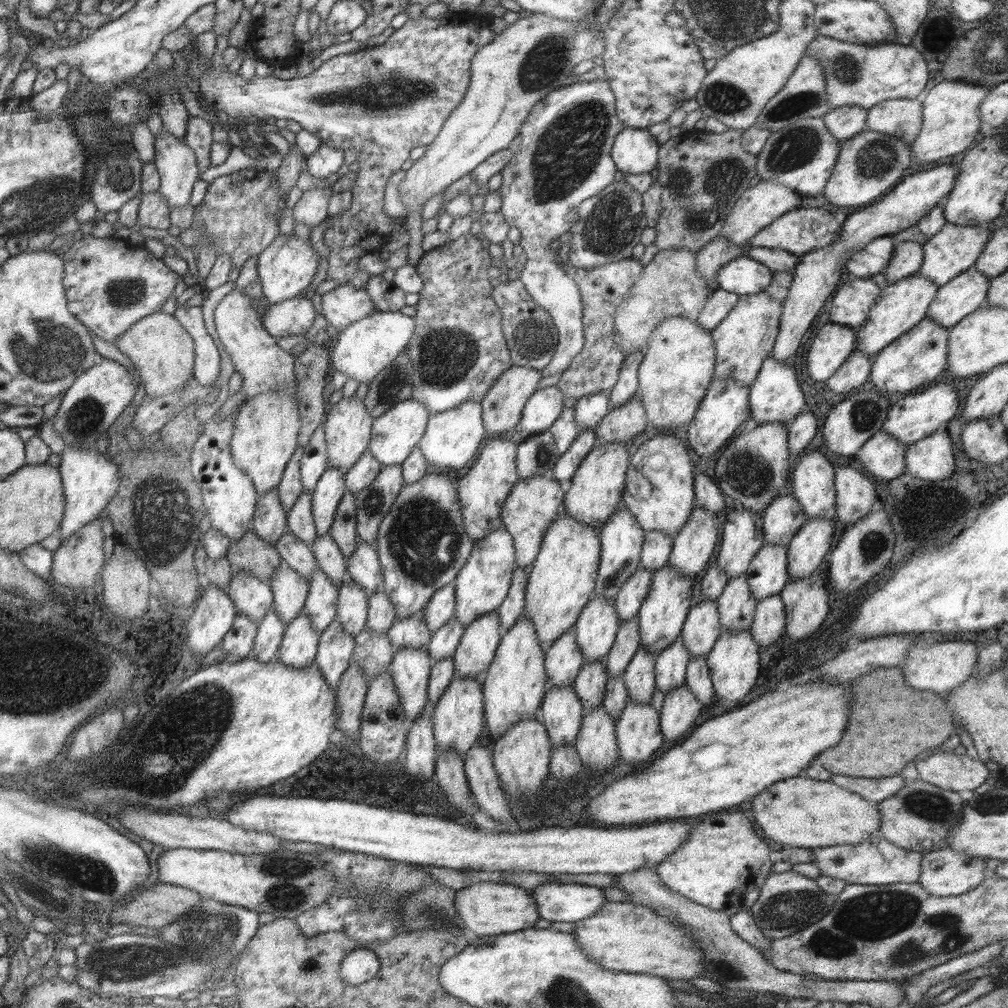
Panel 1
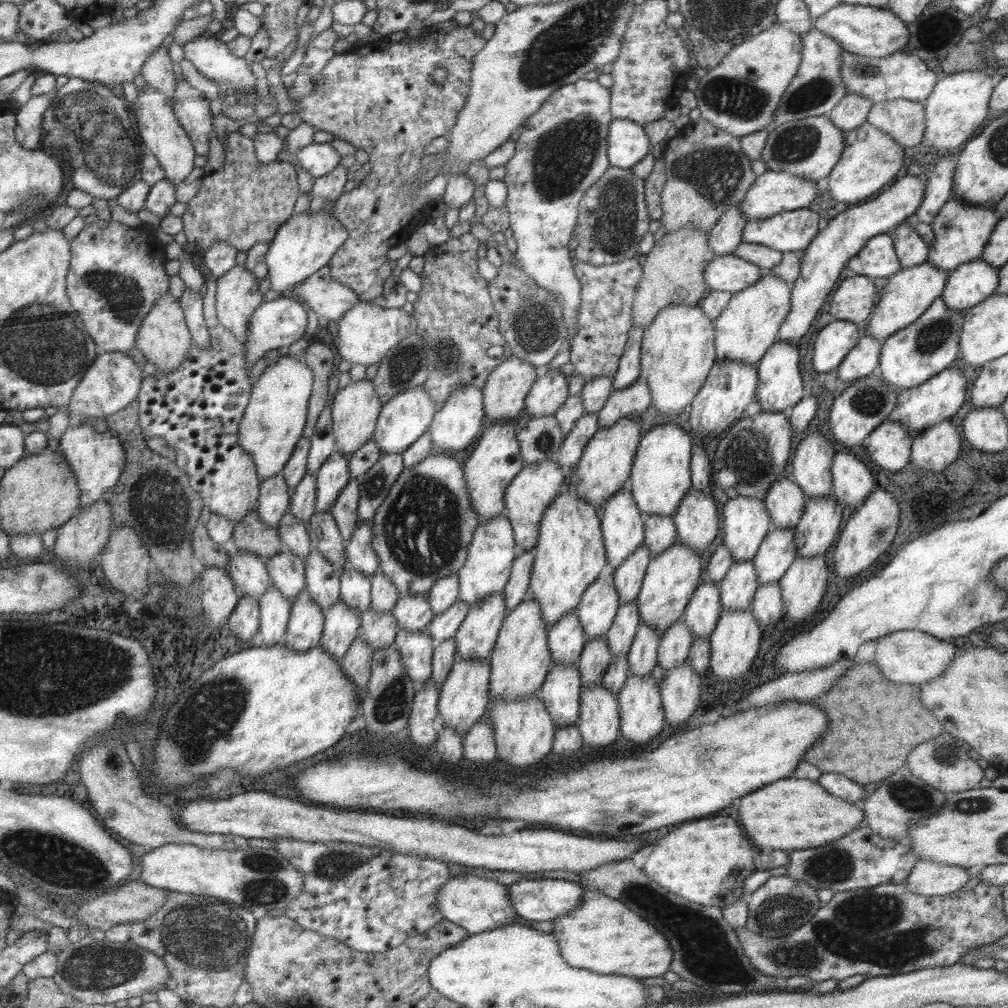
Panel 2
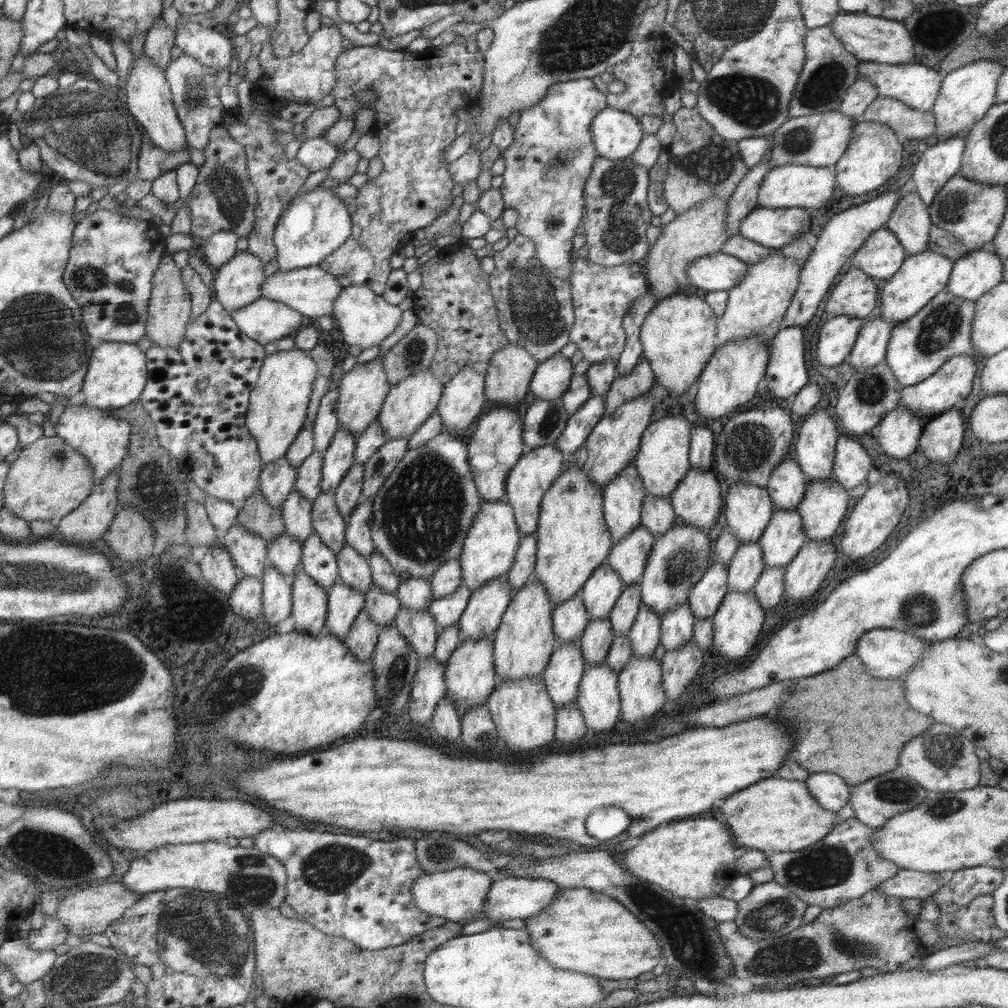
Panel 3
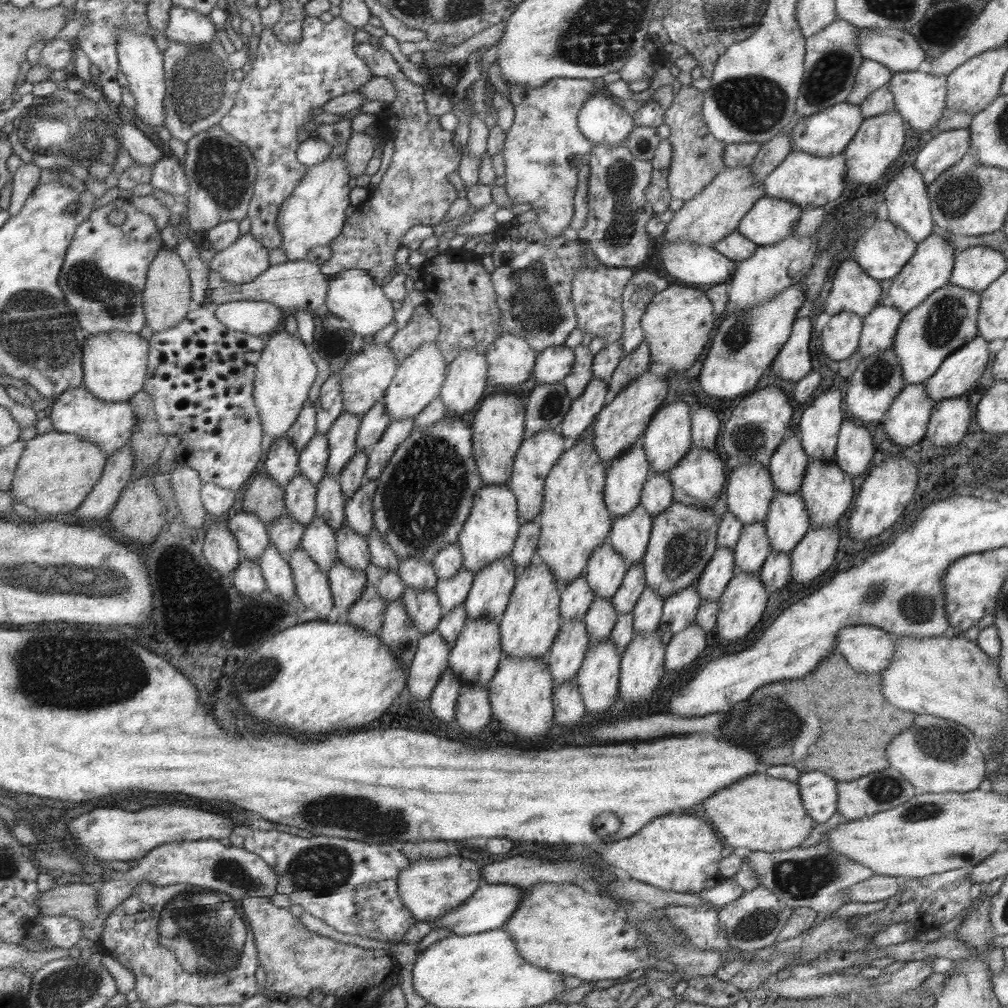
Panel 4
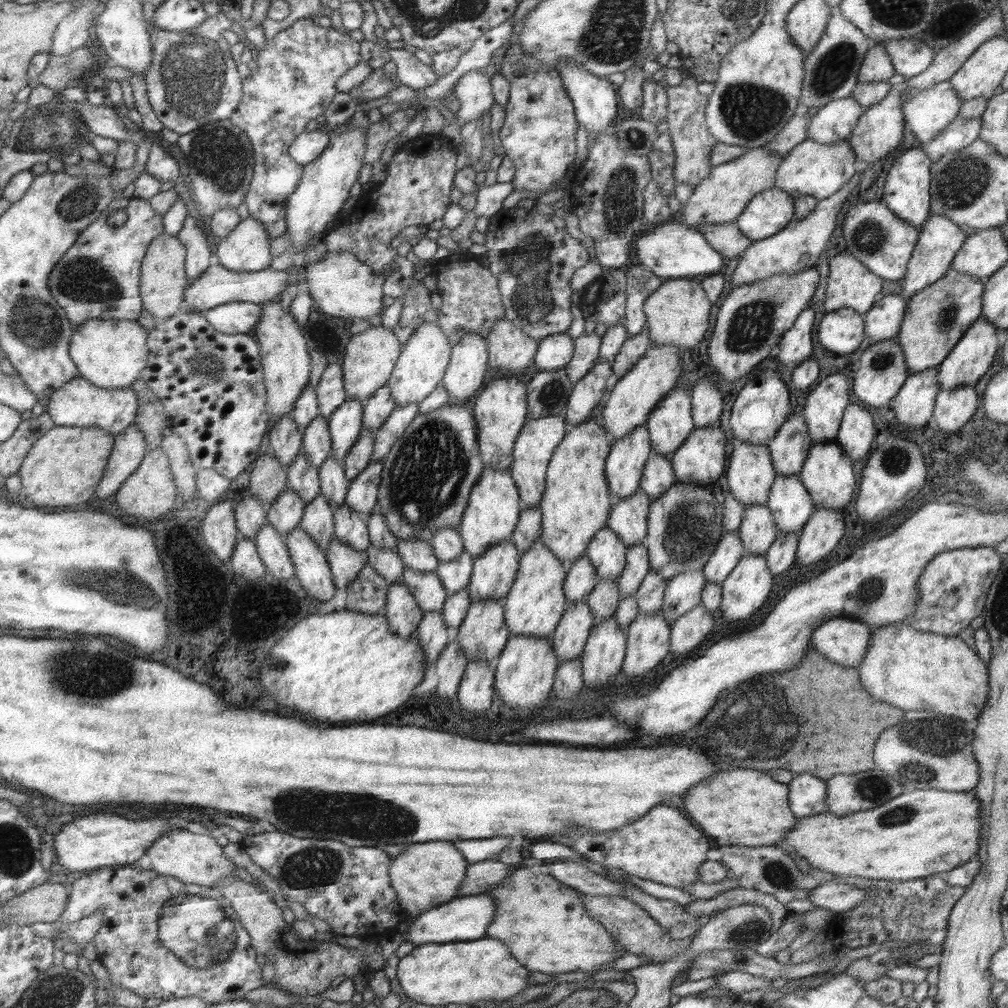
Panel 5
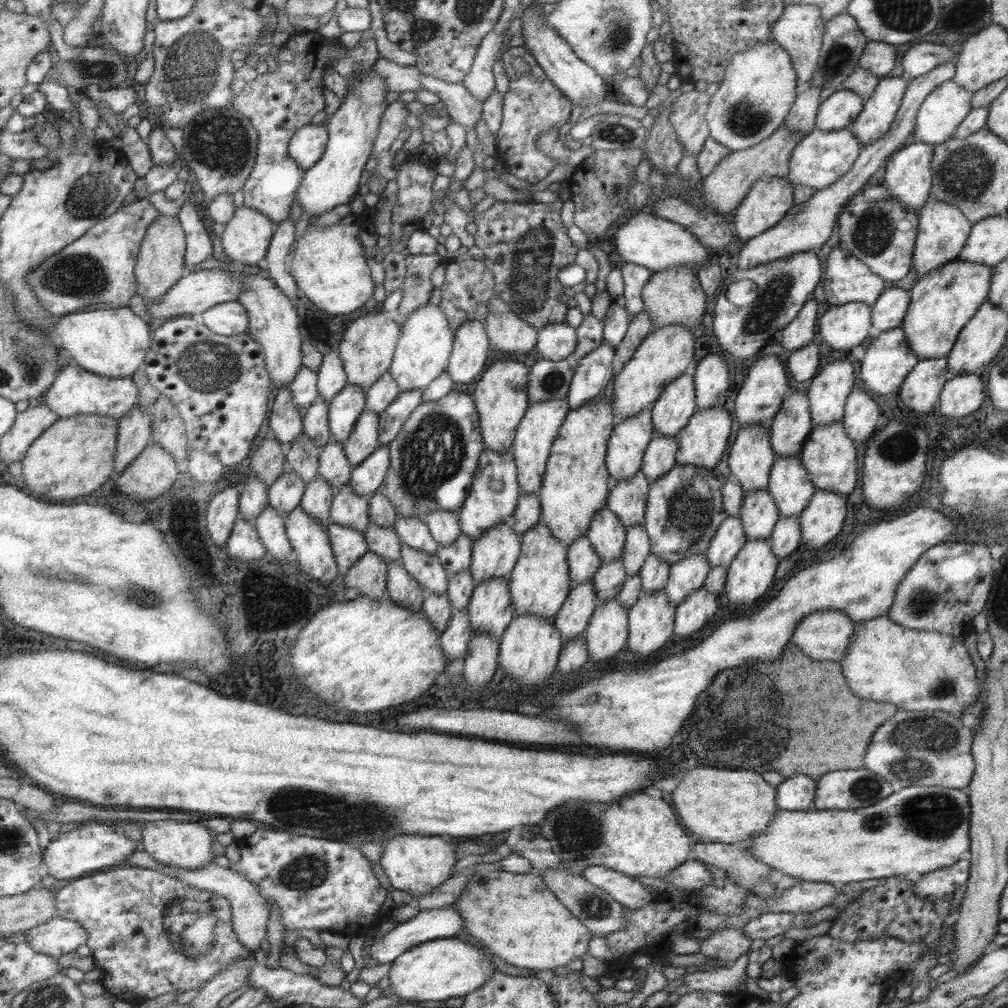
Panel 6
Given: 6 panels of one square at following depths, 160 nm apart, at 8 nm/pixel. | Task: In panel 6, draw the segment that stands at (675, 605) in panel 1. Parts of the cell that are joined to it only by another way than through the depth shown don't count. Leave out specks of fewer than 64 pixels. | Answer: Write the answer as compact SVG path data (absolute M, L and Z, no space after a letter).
M676 462L648 486L642 526L650 542L650 553L669 566L681 558L705 554L711 537L726 518L720 484L713 473L702 466Z

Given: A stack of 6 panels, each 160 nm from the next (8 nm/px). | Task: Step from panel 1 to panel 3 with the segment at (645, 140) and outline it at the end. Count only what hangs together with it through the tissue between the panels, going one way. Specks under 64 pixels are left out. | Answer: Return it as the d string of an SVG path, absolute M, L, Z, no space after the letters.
M609 106L595 114L588 129L597 155L613 161L629 157L644 135L632 114Z

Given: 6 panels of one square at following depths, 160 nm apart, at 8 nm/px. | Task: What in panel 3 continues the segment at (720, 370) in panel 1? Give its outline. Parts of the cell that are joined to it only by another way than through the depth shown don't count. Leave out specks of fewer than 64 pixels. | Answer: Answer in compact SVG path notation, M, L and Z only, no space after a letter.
M778 249L747 267L740 281L728 291L724 313L715 320L716 346L745 335L771 338L782 326L783 315L793 298L799 282L801 266Z

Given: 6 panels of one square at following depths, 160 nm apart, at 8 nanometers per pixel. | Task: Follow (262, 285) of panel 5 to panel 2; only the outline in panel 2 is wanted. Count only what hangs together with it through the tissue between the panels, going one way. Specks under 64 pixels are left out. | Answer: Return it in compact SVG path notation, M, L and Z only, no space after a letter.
M328 262L290 291L297 295L299 302L305 301L316 316L323 316L328 321L336 322L348 308L360 301L347 286L330 277Z

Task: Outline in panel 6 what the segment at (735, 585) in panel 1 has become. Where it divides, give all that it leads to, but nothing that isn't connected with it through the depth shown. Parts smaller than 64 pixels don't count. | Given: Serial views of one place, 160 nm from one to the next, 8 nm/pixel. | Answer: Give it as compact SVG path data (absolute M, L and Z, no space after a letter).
M753 489L744 494L738 518L747 539L767 539L779 514L767 489Z

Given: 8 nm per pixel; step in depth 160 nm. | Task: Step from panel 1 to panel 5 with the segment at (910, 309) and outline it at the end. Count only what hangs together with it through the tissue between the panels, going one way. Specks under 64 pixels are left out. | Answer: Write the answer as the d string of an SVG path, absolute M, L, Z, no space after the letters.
M930 212L925 222L918 228L917 242L907 261L906 271L899 285L901 296L907 300L917 290L923 290L925 286L929 286L928 284L941 278L950 268L952 258L965 239L966 234L950 218Z

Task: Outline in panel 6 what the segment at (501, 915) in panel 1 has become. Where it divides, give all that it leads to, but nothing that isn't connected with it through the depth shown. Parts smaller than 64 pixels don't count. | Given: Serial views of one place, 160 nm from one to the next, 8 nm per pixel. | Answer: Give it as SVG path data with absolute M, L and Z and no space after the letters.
M402 834L381 842L382 850L378 863L390 885L397 891L405 890L416 900L422 894L438 887L449 875L457 861L454 857L455 841L441 836L419 836Z

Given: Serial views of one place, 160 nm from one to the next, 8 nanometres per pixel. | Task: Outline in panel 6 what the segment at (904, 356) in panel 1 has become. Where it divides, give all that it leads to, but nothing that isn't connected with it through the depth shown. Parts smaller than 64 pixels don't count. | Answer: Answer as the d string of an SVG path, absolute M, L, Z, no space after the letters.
M953 259L917 278L908 291L909 306L900 324L909 348L919 359L946 357L957 333L989 295L992 267Z

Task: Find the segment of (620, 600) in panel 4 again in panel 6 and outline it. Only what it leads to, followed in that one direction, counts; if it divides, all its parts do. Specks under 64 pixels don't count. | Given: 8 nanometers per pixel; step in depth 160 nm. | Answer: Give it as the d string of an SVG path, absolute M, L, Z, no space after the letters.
M643 526L626 528L623 554L620 558L625 572L628 575L637 573L649 554L650 542Z

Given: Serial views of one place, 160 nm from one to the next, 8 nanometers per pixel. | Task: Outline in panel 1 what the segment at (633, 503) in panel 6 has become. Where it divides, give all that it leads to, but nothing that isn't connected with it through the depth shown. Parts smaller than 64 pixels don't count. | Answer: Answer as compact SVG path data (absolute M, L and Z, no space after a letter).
M639 565L619 587L612 601L620 622L636 617L648 591L650 575L649 569Z

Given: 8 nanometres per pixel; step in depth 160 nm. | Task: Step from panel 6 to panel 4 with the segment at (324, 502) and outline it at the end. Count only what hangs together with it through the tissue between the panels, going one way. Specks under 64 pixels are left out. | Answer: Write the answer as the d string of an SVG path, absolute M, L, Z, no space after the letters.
M313 516L313 520L304 526L300 547L307 553L319 570L327 574L331 570L331 564L338 561L336 556L336 540L333 530L321 520L319 516Z

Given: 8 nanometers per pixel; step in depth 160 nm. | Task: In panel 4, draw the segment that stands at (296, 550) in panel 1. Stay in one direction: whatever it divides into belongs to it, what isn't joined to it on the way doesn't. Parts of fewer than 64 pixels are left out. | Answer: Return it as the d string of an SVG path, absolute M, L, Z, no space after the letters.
M301 474L293 476L283 488L285 512L301 526L307 526L316 515L315 488L316 486Z

